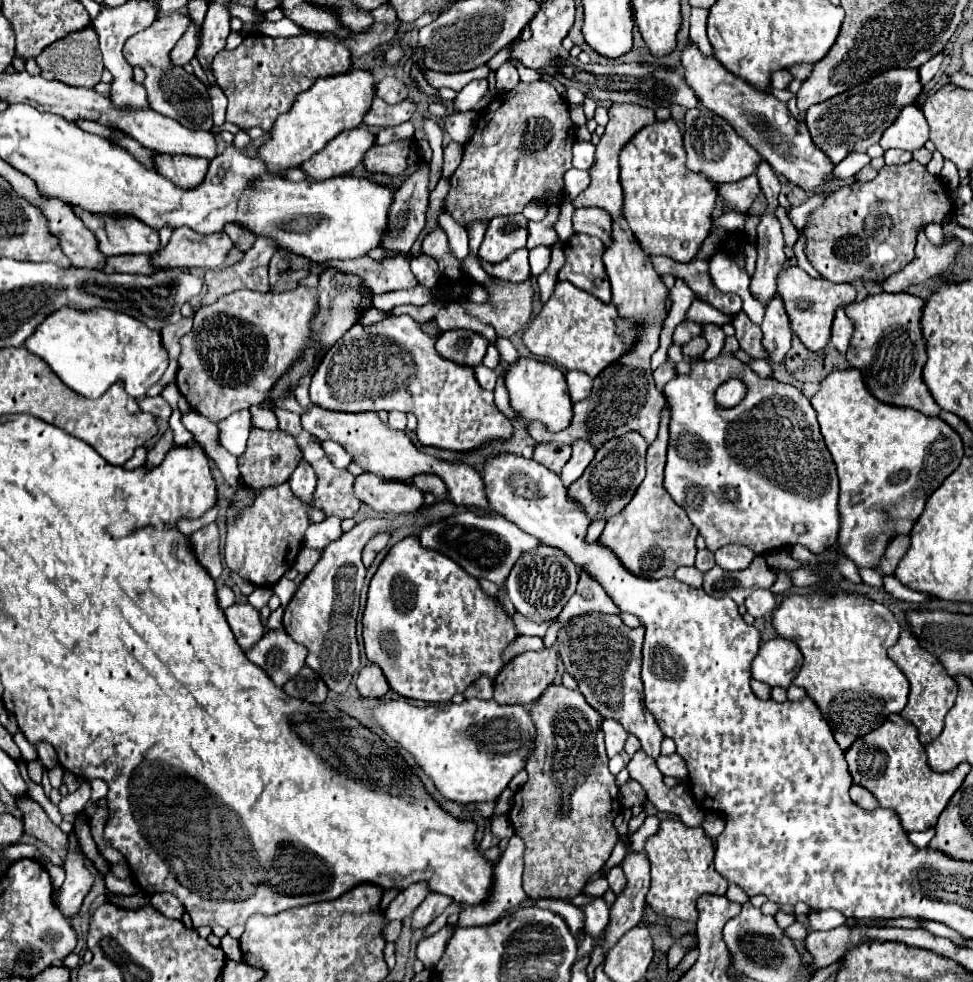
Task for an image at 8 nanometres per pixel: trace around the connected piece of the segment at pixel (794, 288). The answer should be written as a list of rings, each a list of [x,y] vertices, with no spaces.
[[[791,266],[779,274],[777,280],[777,294],[783,300],[785,312],[789,316],[789,324],[793,334],[811,350],[819,352],[827,346],[829,336],[831,336],[831,322],[835,316],[835,310],[841,304],[849,304],[855,300],[855,288],[851,284],[835,284],[825,278],[811,278],[805,270],[799,266]]]

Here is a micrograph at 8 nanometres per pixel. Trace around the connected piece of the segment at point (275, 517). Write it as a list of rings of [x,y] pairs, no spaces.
[[[289,484],[263,488],[255,498],[255,504],[245,512],[237,514],[227,508],[227,544],[225,544],[225,562],[231,572],[237,572],[241,578],[249,580],[255,586],[271,588],[293,564],[303,544],[303,534],[309,526],[307,506],[295,498]]]

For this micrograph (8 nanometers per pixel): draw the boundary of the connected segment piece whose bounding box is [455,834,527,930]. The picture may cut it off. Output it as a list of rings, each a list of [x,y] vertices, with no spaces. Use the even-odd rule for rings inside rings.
[[[517,834],[509,838],[509,844],[503,852],[503,858],[497,862],[495,866],[495,882],[493,882],[493,892],[491,892],[491,898],[481,904],[481,906],[465,906],[459,914],[459,920],[455,924],[455,930],[457,928],[467,928],[467,926],[483,926],[483,924],[491,924],[495,922],[503,912],[507,912],[509,908],[513,906],[519,906],[527,900],[527,894],[523,892],[521,888],[521,872],[523,872],[523,850],[525,850],[525,844],[523,844],[523,838],[519,838]]]

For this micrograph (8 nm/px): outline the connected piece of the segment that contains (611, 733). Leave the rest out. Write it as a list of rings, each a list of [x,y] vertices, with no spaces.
[[[605,720],[603,722],[603,732],[605,732],[607,756],[613,758],[615,754],[621,754],[623,752],[623,744],[627,740],[627,732],[617,724],[617,720]]]

